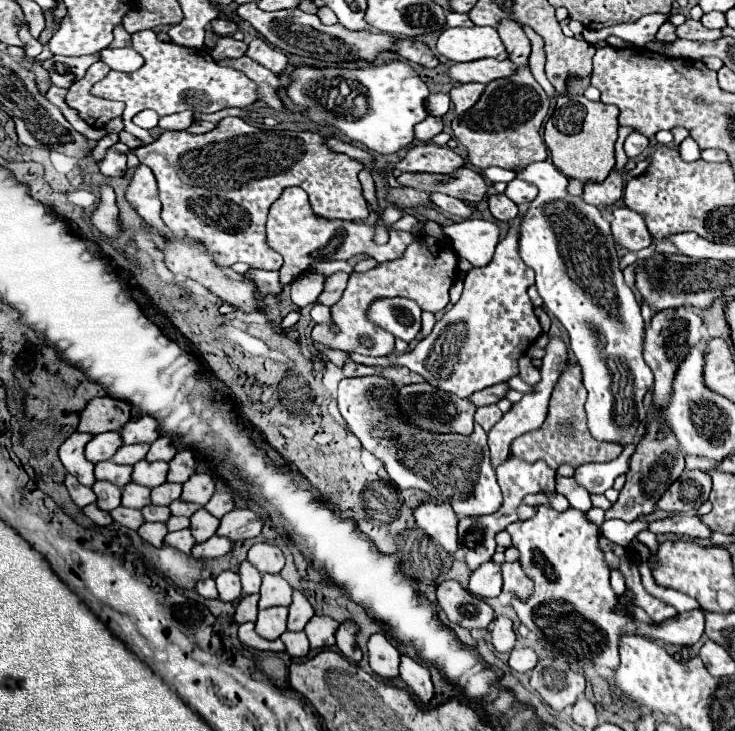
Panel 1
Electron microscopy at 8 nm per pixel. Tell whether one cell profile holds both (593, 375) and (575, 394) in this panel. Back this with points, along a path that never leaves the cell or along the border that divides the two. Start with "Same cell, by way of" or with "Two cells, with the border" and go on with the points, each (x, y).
Two cells, with the border (572, 360), (579, 364), (582, 369), (584, 388), (587, 390), (587, 400), (585, 403), (587, 425), (592, 436), (600, 442), (619, 444), (624, 447)

